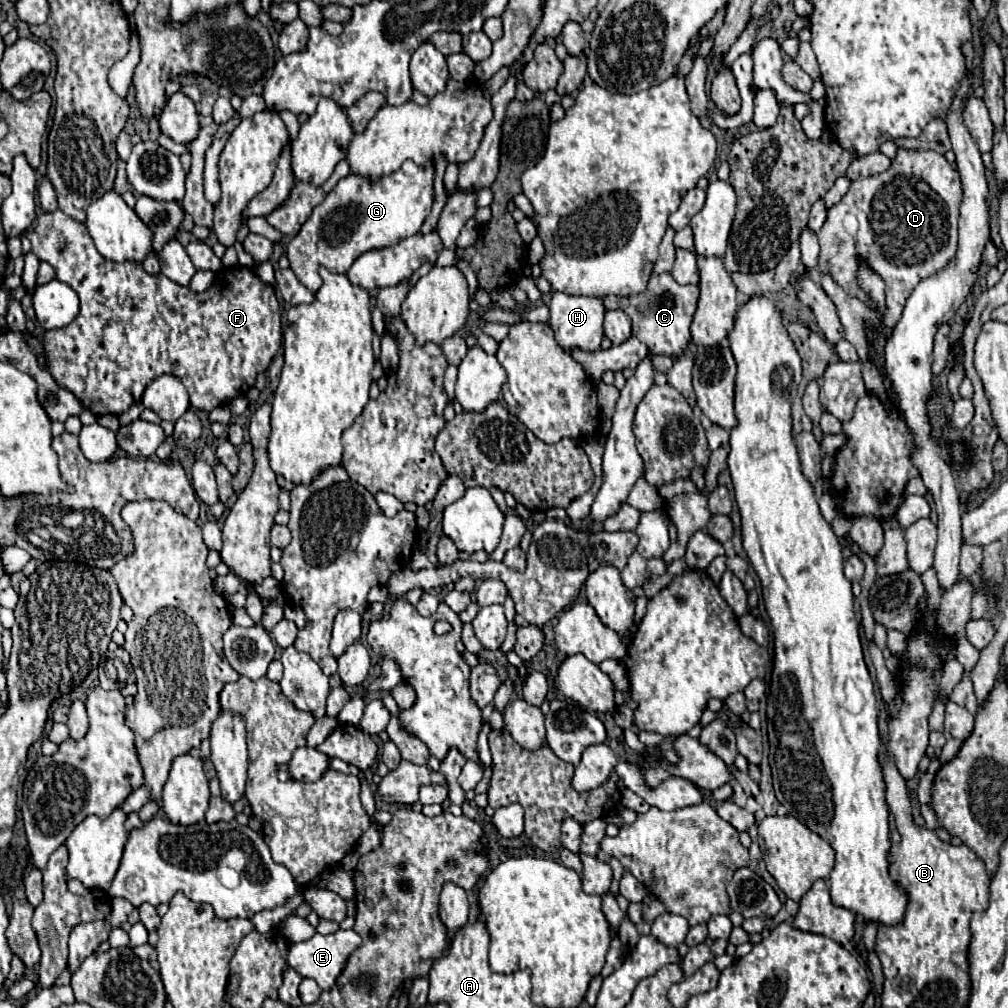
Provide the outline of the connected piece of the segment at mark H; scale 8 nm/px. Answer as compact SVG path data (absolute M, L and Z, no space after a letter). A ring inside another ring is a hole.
M553 293L553 299L549 303L549 325L555 331L555 341L563 347L579 347L583 351L597 351L603 339L603 315L605 307L603 301L597 297L575 297L567 293Z

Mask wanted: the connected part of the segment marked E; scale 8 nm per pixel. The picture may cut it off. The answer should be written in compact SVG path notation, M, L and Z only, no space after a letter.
M335 931L335 933L329 933L329 935L321 935L321 933L315 933L311 939L307 941L301 941L301 943L293 943L289 947L289 957L287 957L287 963L291 969L295 969L301 977L311 977L317 981L317 985L321 989L331 989L337 975L341 973L347 957L359 949L361 945L361 937L355 933L355 931Z

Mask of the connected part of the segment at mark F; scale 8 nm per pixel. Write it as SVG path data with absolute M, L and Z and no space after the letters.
M61 209L41 213L27 237L39 261L47 261L55 269L57 279L67 283L81 299L81 311L73 323L45 331L45 349L53 379L69 389L93 415L125 413L141 401L145 387L163 373L171 373L183 381L193 409L211 411L217 405L227 405L237 395L245 395L255 385L257 373L267 371L281 347L281 313L275 291L263 285L247 267L225 267L217 271L211 289L193 293L189 287L169 281L163 273L145 273L139 261L105 261L97 253L87 227Z

